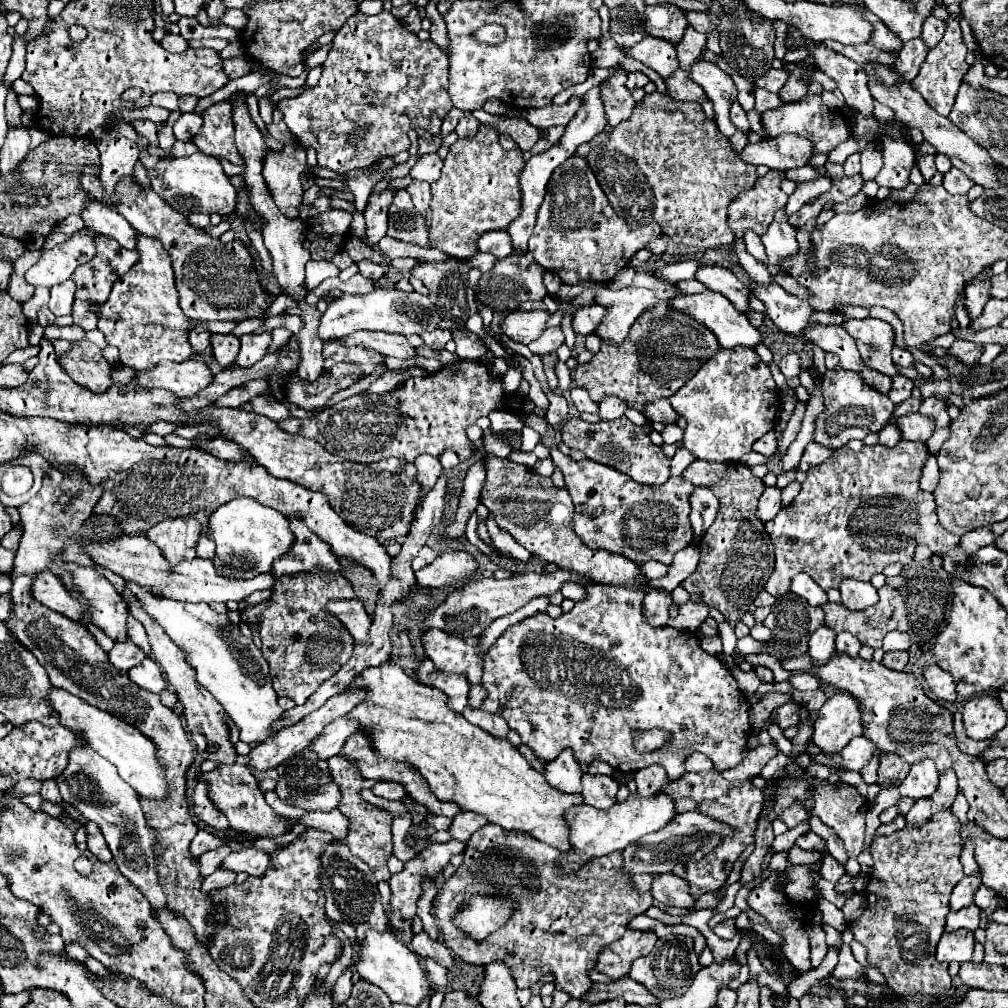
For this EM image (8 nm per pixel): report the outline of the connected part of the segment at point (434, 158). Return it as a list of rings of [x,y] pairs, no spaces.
[[[437,153],[426,154],[422,156],[412,167],[410,175],[416,181],[436,181],[440,177],[440,169],[443,167],[443,160],[440,159]]]

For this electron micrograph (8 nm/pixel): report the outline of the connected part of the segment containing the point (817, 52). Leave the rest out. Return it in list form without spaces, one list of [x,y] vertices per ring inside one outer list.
[[[786,35],[784,45],[788,51],[806,49],[814,59],[822,73],[826,73],[830,79],[836,81],[838,89],[842,91],[846,103],[856,109],[858,113],[872,113],[872,95],[868,91],[868,75],[862,71],[860,65],[856,65],[846,55],[826,47],[824,43],[808,41],[808,43],[792,43],[792,39]]]

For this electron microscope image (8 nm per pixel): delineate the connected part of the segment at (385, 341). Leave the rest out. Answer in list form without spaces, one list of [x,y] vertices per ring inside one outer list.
[[[356,331],[352,335],[346,335],[342,339],[334,339],[346,347],[364,347],[372,349],[380,355],[408,359],[414,355],[414,347],[408,343],[404,335],[390,335],[382,331]]]

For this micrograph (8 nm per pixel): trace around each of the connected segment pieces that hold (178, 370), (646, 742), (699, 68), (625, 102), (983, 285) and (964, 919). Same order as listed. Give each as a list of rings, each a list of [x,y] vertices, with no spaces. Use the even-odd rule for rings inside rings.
[[[200,359],[182,363],[158,363],[148,371],[136,371],[132,383],[142,389],[168,389],[178,397],[198,395],[214,381],[214,373]]]
[[[654,729],[654,731],[648,731],[648,733],[642,733],[642,745],[644,745],[644,751],[652,751],[656,747],[660,747],[670,735],[666,735],[666,731],[662,729]]]
[[[698,59],[690,67],[688,77],[694,83],[698,83],[710,97],[716,111],[716,125],[719,131],[725,137],[732,136],[737,131],[729,117],[730,103],[736,99],[736,85],[732,83],[732,77],[724,73],[716,63],[706,59]]]
[[[620,65],[610,67],[610,71],[612,71],[612,75],[608,79],[604,79],[598,85],[598,89],[600,89],[602,103],[604,103],[608,125],[616,127],[620,121],[624,121],[632,115],[636,101],[632,99],[632,93],[626,89],[626,71],[620,69]]]
[[[984,267],[978,277],[966,287],[964,295],[964,307],[970,311],[970,319],[978,317],[984,309],[984,305],[990,299],[990,289],[992,289],[992,277],[990,277],[990,267]]]
[[[972,903],[972,905],[964,907],[964,909],[952,911],[948,915],[948,919],[946,919],[946,931],[956,931],[956,929],[970,929],[970,931],[974,931],[974,929],[978,929],[980,913],[982,913],[982,909],[976,903]]]

